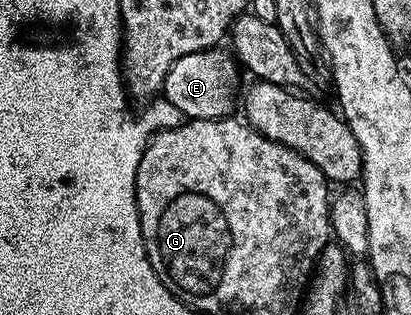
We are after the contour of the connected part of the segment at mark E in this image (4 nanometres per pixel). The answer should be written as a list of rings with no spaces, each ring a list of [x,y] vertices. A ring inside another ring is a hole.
[[[218,46],[195,54],[185,54],[171,66],[162,84],[161,94],[182,117],[189,120],[215,120],[224,119],[232,113],[239,66],[234,55],[228,49],[223,49]]]

